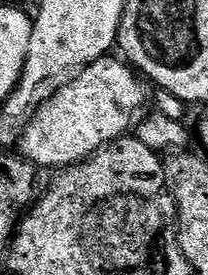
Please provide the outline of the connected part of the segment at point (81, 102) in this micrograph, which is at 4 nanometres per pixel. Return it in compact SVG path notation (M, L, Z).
M110 61L93 62L89 68L67 82L49 102L35 110L29 121L25 123L20 146L26 149L23 150L25 157L31 159L35 166L39 168L75 166L77 162L89 158L93 151L100 150L103 146L116 142L119 138L131 133L132 127L139 117L138 109L141 108L146 94L138 87L139 75L125 61Z

